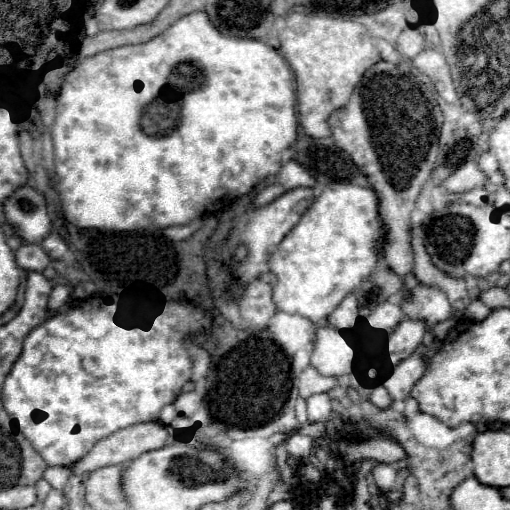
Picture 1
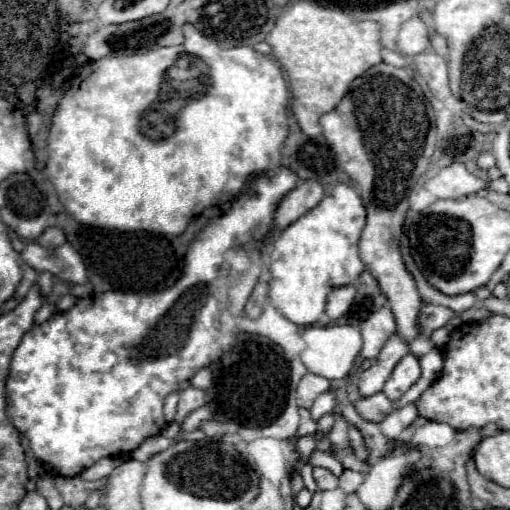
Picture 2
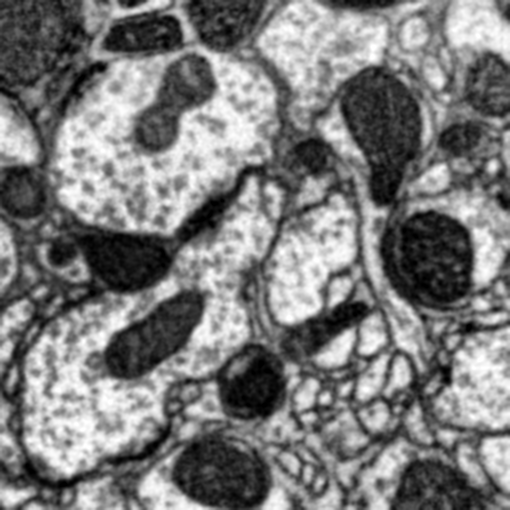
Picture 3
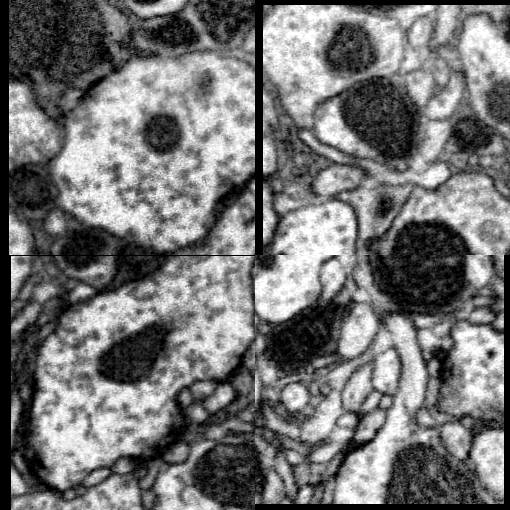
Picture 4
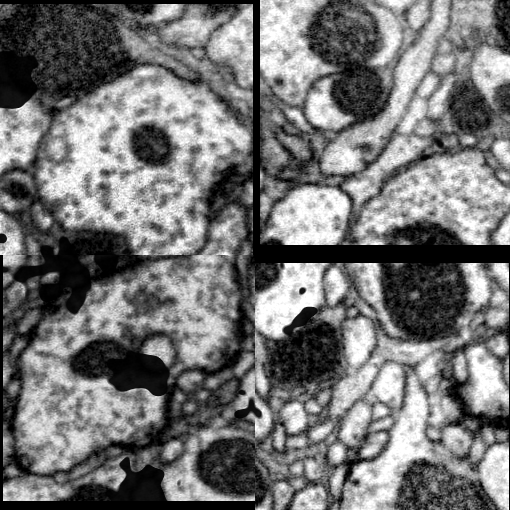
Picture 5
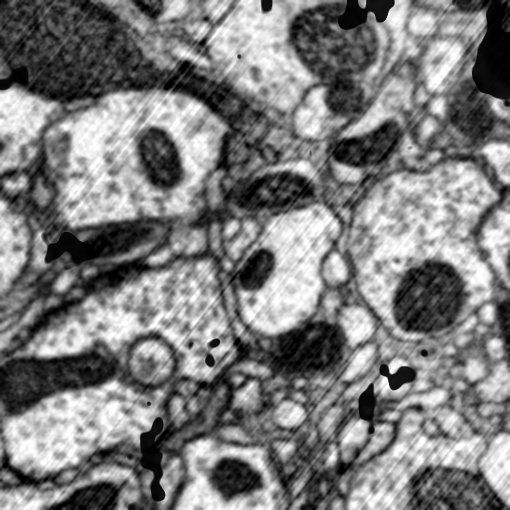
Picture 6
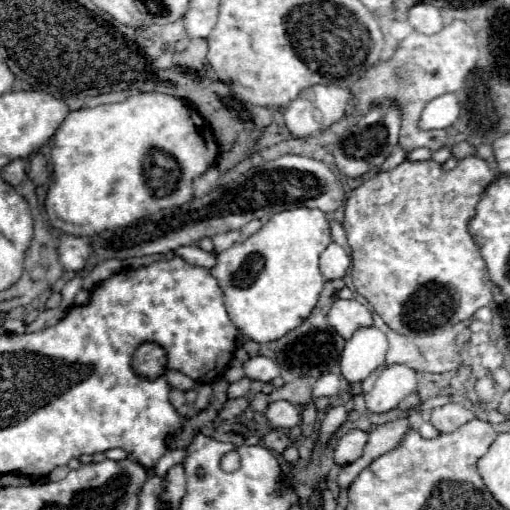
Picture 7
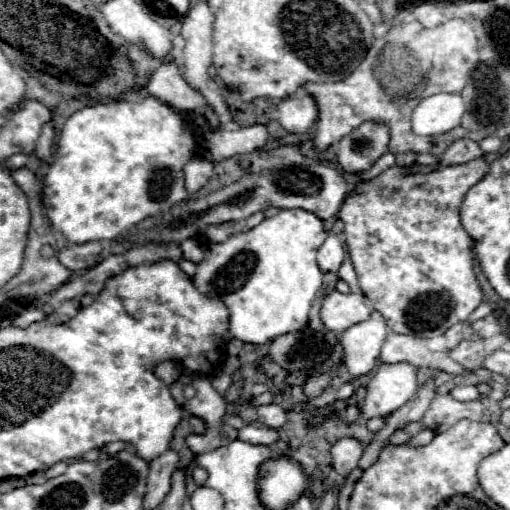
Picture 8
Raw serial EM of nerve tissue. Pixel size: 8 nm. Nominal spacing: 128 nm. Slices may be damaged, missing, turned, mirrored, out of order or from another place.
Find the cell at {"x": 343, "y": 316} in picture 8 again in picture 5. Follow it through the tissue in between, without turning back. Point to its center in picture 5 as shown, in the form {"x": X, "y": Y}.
{"x": 359, "y": 333}

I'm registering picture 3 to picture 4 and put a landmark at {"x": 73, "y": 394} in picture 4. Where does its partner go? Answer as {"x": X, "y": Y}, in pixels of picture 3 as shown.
{"x": 62, "y": 394}

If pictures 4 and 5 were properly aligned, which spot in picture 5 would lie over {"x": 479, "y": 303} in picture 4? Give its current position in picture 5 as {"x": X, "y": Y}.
{"x": 483, "y": 317}

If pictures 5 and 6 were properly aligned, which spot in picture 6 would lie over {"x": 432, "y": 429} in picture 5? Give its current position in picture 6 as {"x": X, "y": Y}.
{"x": 434, "y": 422}

